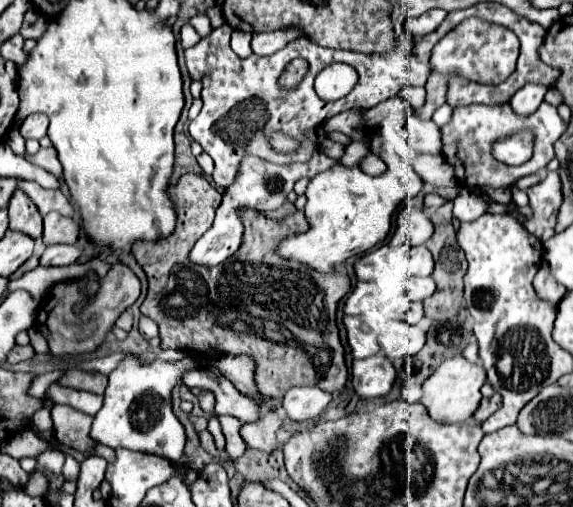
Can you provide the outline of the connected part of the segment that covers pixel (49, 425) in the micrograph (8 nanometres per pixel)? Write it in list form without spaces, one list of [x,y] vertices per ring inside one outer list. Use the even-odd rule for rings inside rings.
[[[43,405],[41,409],[35,411],[33,415],[33,421],[37,425],[39,431],[51,431],[53,429],[53,421],[51,421],[51,409],[47,405]]]

